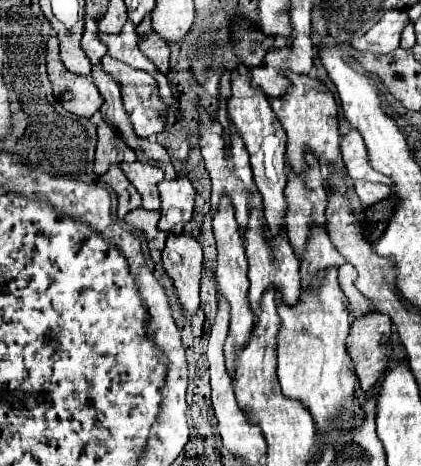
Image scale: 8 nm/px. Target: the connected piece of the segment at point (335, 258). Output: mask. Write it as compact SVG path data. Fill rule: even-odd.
M313 225L307 239L307 249L303 253L301 261L301 285L303 287L315 287L315 273L319 269L341 266L345 259L339 255L339 251L333 247L331 239L327 237L327 231L323 227Z

